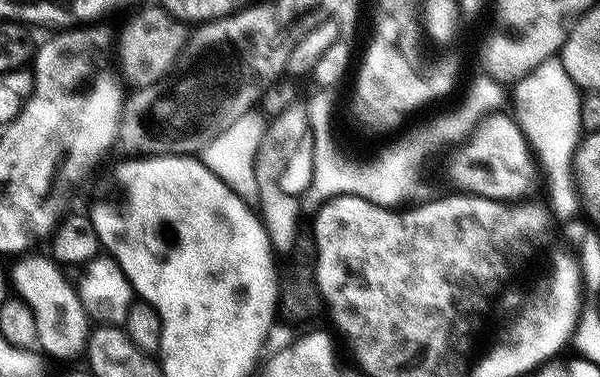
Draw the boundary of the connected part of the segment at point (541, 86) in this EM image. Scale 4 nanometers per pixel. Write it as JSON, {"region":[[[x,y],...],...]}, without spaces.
{"region":[[[559,57],[548,58],[538,68],[515,83],[510,94],[510,104],[516,109],[514,119],[528,142],[539,169],[548,177],[548,198],[546,205],[553,217],[568,222],[581,213],[578,183],[572,179],[572,161],[576,148],[580,145],[582,127],[580,125],[580,99],[582,91],[570,80],[566,68]]]}

